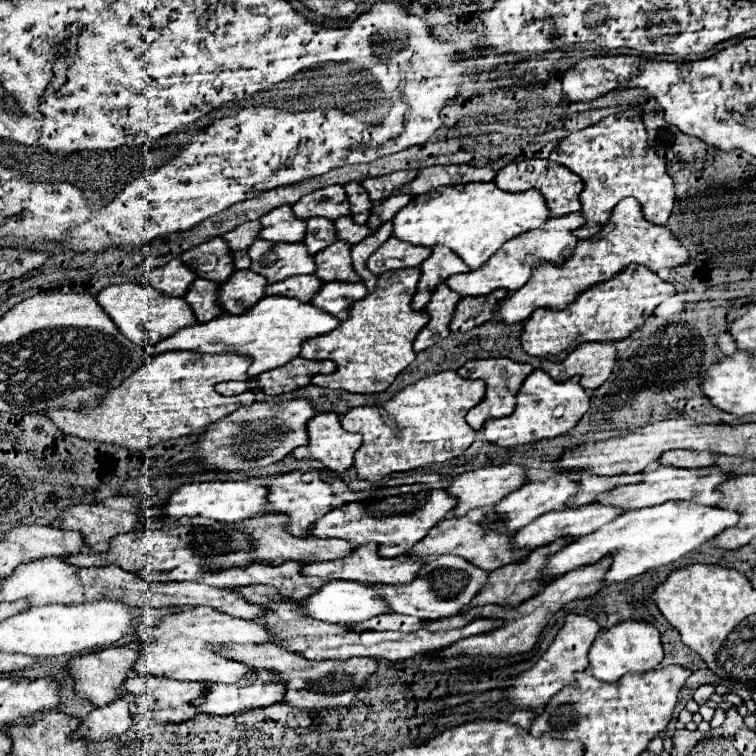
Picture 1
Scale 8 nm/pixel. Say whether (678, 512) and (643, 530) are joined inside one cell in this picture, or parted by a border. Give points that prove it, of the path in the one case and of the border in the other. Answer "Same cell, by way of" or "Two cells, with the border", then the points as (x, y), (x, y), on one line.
Same cell, by way of (661, 523)

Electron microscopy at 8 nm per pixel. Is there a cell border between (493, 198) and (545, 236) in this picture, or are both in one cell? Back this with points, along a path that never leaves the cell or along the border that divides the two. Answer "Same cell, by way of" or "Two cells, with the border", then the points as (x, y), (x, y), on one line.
Two cells, with the border (498, 251), (510, 239), (543, 227), (544, 223), (547, 223), (550, 218)

